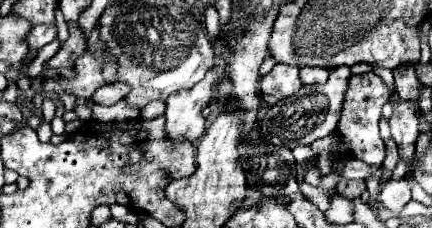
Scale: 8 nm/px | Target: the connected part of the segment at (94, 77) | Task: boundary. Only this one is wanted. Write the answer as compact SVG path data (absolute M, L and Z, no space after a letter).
M85 52L77 62L75 62L75 80L63 80L59 82L67 92L81 96L81 98L91 98L93 92L105 84L101 76L101 64L91 58L89 52Z

